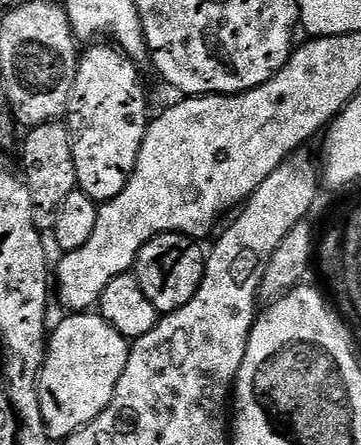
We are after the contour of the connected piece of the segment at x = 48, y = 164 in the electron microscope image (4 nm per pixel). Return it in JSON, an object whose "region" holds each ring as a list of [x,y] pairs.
{"region":[[[58,121],[30,127],[26,134],[21,174],[26,181],[28,192],[33,196],[36,226],[40,231],[51,232],[54,231],[61,204],[77,189],[71,131],[62,121]]]}

